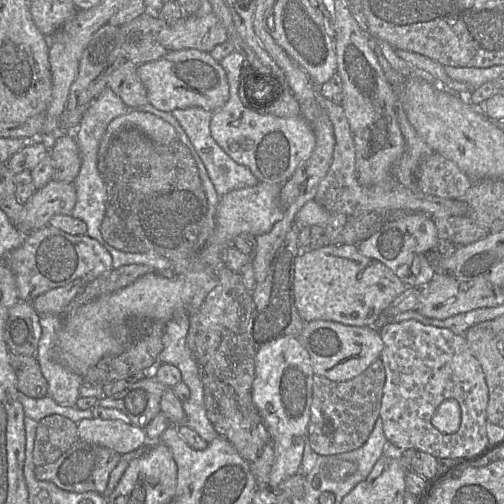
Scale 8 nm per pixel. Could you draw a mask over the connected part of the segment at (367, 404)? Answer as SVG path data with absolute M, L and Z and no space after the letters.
M380 359L375 360L360 375L347 381L331 381L314 373L308 428L311 449L318 455L329 456L360 448L380 417L385 380L385 367Z

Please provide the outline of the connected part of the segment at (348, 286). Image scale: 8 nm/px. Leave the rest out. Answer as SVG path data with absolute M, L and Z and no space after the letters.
M355 244L303 249L296 257L295 306L306 323L329 320L349 326L375 326L379 316L407 287L382 262L362 255Z

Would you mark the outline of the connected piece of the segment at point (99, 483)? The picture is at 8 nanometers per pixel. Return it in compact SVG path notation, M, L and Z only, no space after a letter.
M78 440L57 461L43 466L36 466L35 477L48 481L58 488L69 492L97 492L103 494L107 488L110 473L117 466L121 454L112 449Z

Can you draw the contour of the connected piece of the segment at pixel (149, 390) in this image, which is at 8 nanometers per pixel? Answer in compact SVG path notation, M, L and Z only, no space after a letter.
M145 377L119 393L100 398L97 405L118 409L129 418L131 424L145 429L161 412L160 401L165 388L154 377Z

